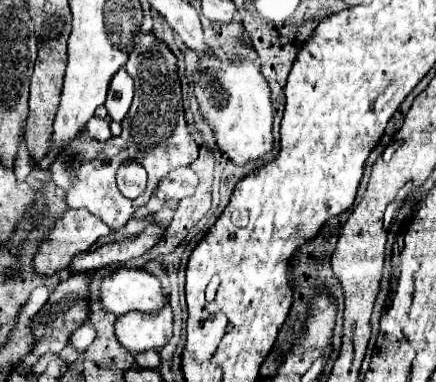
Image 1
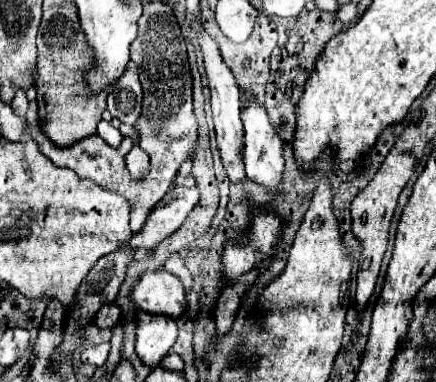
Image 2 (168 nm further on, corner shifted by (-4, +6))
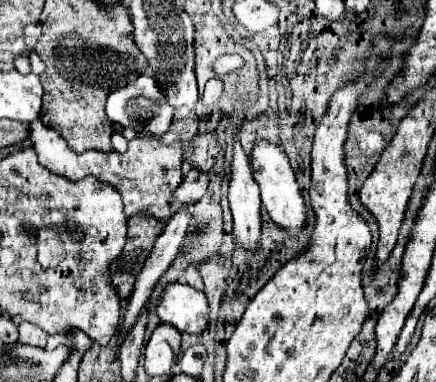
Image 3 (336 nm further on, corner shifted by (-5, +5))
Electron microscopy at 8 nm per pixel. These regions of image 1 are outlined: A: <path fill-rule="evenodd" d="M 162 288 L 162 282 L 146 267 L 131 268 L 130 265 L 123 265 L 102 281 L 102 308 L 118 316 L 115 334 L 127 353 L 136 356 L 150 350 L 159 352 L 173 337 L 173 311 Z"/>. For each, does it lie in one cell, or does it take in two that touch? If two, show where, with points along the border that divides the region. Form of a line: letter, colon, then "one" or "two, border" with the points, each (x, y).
A: two, border (167, 306), (153, 313), (131, 310), (118, 317)

